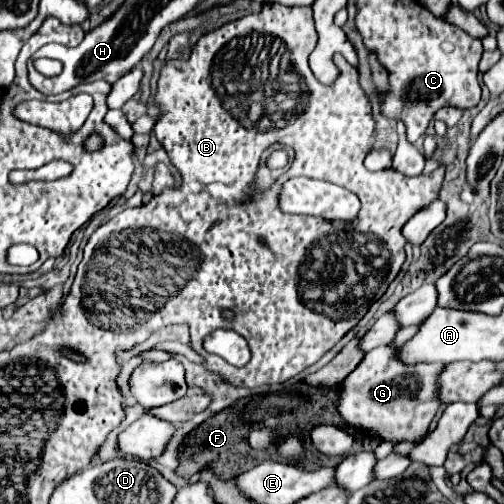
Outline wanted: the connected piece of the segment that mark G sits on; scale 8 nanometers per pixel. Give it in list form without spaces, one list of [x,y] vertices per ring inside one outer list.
[[[381,345],[365,353],[355,371],[341,381],[341,393],[339,399],[335,399],[335,409],[341,421],[367,437],[379,437],[389,443],[411,441],[419,445],[427,437],[431,419],[441,405],[433,399],[437,393],[433,379],[437,379],[437,371],[441,371],[441,367],[443,365],[439,363],[417,363],[407,367],[397,359],[397,349]]]

